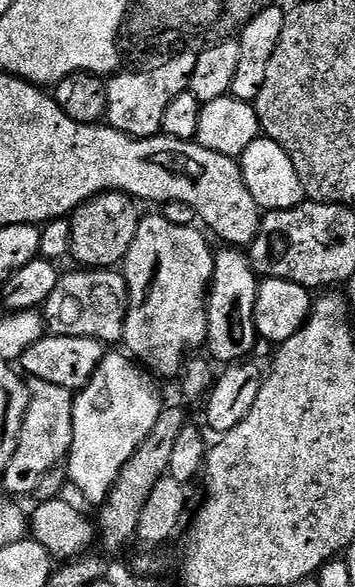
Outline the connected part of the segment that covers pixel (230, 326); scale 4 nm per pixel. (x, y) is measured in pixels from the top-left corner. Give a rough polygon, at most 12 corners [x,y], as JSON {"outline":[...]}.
{"outline":[[219,251],[207,297],[209,348],[223,365],[261,343],[260,280],[246,254]]}

